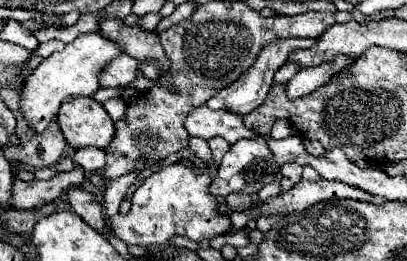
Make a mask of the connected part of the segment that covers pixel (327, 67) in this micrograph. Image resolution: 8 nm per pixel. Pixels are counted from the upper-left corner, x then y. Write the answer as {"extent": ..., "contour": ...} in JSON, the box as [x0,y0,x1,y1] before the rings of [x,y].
{"extent":[286,56,352,100],"contour":[[[336,56],[336,60],[332,60],[332,62],[326,62],[326,64],[320,64],[320,66],[314,66],[314,68],[298,70],[296,76],[286,86],[288,98],[294,100],[294,98],[300,98],[304,94],[314,92],[316,88],[326,84],[332,78],[332,74],[346,68],[350,64],[350,60],[352,60],[350,56]]]}

